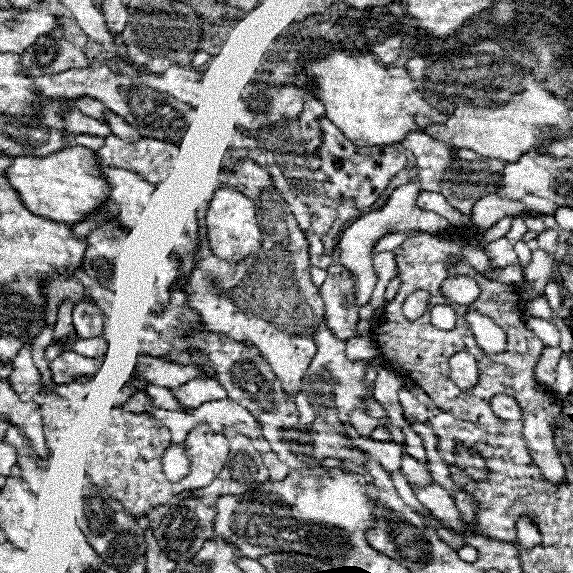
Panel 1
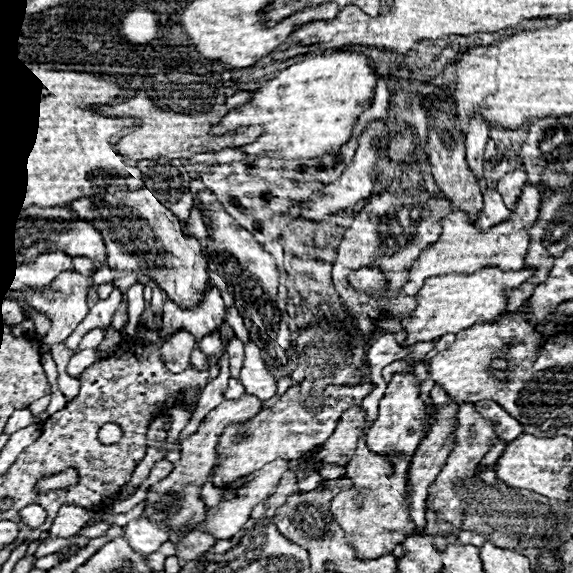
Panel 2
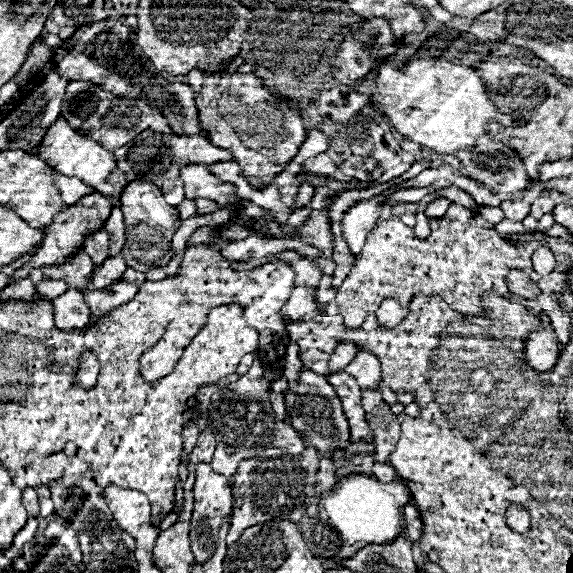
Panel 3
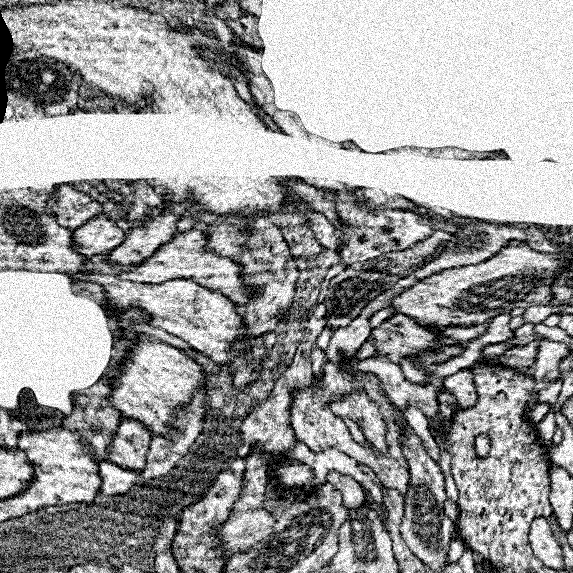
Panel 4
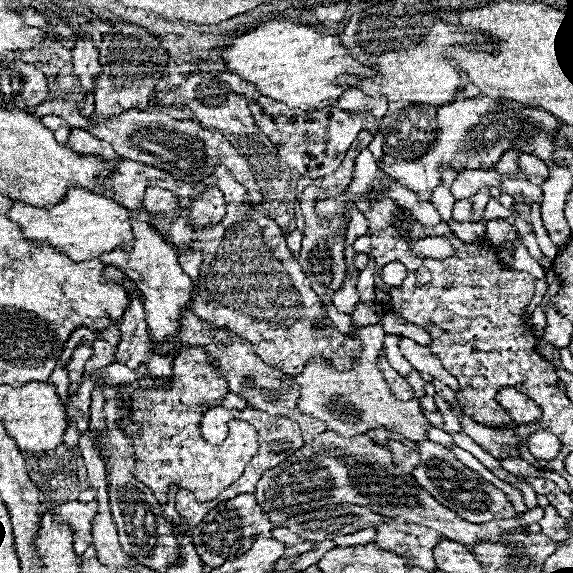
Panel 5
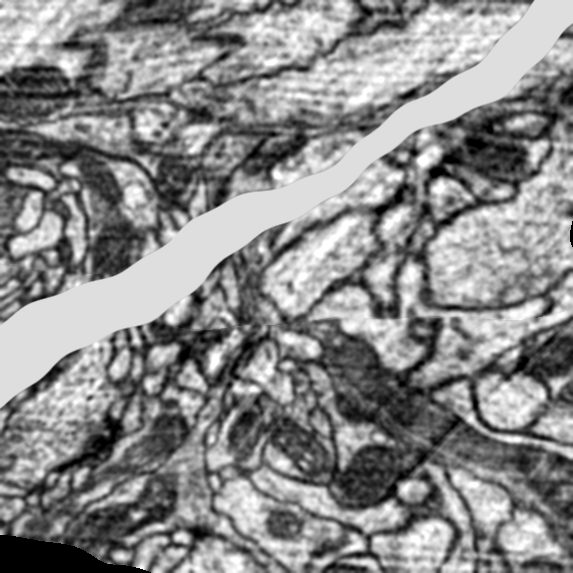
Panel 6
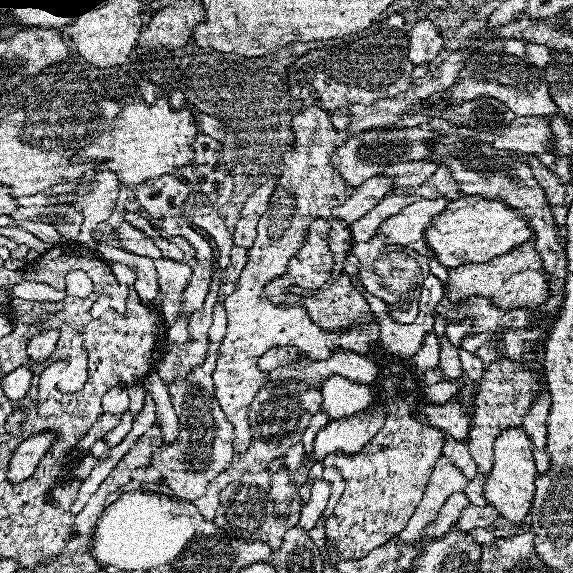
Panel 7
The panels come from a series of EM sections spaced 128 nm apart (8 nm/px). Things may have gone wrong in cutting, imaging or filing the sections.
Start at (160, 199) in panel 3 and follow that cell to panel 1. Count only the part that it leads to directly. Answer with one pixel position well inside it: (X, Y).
(112, 256)

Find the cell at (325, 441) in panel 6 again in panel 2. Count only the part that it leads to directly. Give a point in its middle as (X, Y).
(305, 515)

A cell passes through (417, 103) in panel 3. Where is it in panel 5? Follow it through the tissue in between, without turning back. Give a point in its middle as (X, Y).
(289, 62)

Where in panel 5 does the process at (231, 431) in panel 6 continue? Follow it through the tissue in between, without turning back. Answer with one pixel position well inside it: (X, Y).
(331, 470)

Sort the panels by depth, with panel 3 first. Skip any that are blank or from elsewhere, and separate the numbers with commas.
3, 7, 1, 5, 2, 4, 6

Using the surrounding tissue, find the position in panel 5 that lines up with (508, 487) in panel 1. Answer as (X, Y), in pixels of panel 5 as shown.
(535, 419)

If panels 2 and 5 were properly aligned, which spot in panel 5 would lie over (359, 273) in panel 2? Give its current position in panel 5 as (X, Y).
(228, 195)

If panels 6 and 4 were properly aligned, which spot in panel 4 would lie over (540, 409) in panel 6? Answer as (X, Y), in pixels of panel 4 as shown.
(41, 458)

